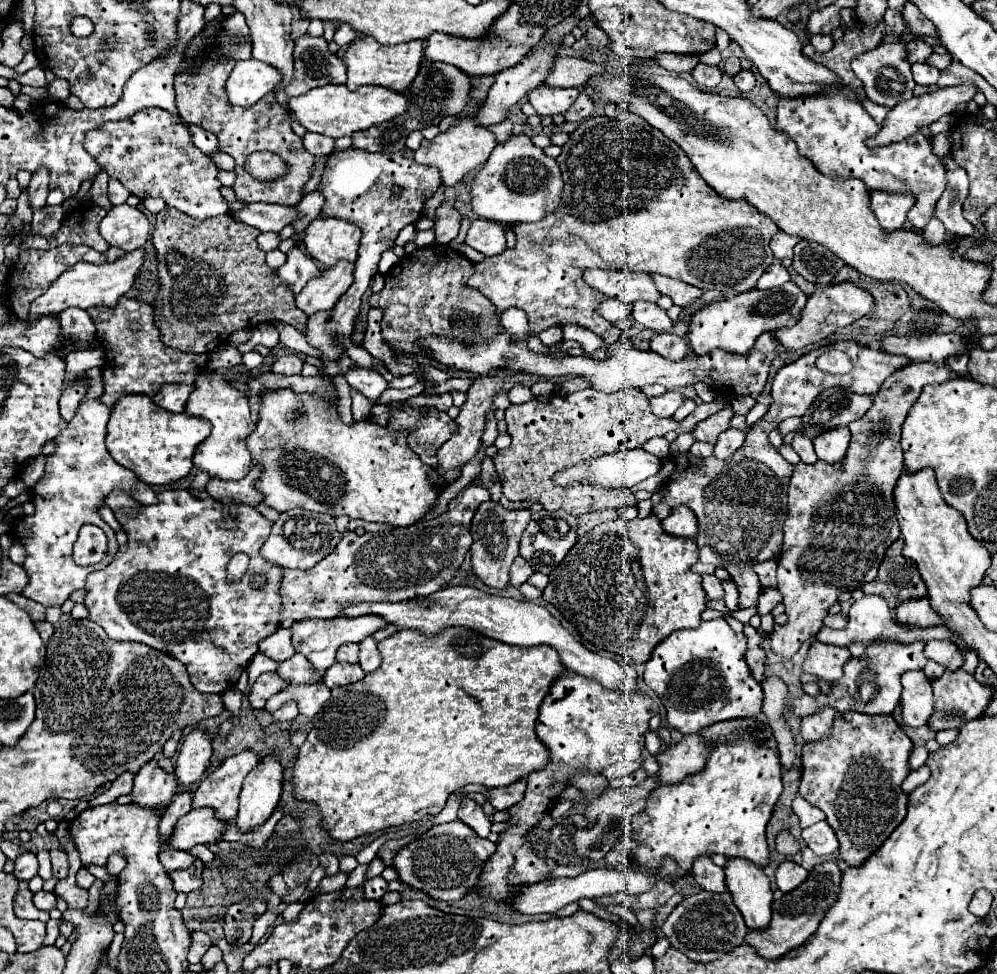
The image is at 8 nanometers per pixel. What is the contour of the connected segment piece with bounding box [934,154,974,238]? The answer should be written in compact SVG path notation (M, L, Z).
M952 154L944 156L946 164L946 190L936 204L936 218L946 226L946 230L954 236L968 238L974 234L974 226L962 216L962 202L968 196L968 176L966 172L954 164Z

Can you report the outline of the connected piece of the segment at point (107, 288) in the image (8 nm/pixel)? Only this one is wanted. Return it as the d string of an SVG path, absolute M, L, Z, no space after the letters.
M142 248L132 250L128 254L124 254L122 258L114 260L114 262L106 262L102 266L98 264L90 264L90 262L78 262L74 268L62 272L62 276L58 276L54 280L54 284L48 288L46 294L42 294L40 298L36 298L32 302L30 308L30 320L38 320L38 316L48 316L48 314L60 314L62 310L76 306L76 308L90 308L90 306L114 306L118 302L120 296L124 296L132 284L134 284L134 276L140 270L140 266L146 260L146 252Z

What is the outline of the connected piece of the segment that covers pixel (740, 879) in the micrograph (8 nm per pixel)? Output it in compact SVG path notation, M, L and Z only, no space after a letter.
M744 858L726 862L726 886L732 892L734 904L744 916L748 930L764 930L772 920L772 890L770 880L760 866Z

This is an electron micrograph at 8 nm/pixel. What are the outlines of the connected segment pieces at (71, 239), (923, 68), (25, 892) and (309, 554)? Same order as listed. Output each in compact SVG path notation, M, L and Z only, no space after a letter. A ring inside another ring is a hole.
M100 206L72 208L64 218L62 228L52 238L28 236L20 248L26 250L26 248L54 248L58 244L86 244L98 252L106 252L108 242L100 238L100 232L98 232L98 224L104 216L106 216L106 210Z
M912 64L912 74L916 84L924 84L924 86L934 86L940 78L940 70L930 64Z
M22 880L22 882L20 882L20 888L18 888L18 892L16 892L16 898L14 898L14 914L16 914L18 918L26 918L26 920L48 922L48 920L50 920L48 912L34 908L32 896L34 896L34 894L32 894L32 890L28 888L28 882Z
M288 510L282 512L274 522L268 540L260 548L260 556L272 564L280 564L282 568L300 568L308 570L326 558L338 544L340 534L336 530L336 522L332 516L310 512L310 510Z

